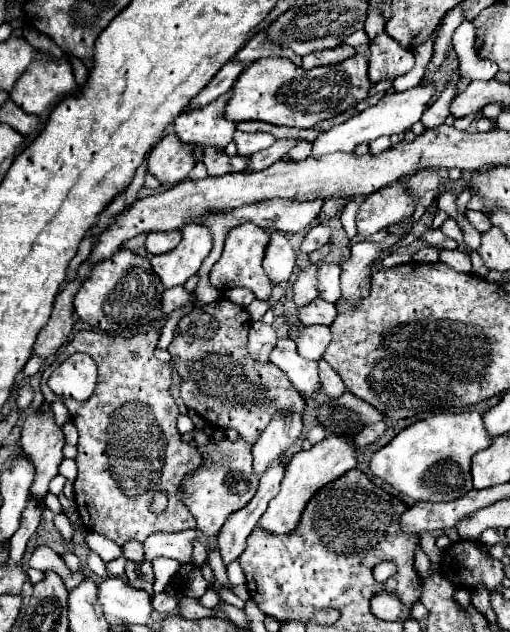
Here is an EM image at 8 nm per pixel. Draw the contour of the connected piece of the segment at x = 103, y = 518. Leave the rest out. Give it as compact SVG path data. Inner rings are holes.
M85 329L79 331L55 357L55 361L43 371L41 375L41 391L45 395L45 401L63 401L61 397L53 395L53 391L47 387L47 377L53 373L59 363L63 363L65 357L83 351L93 357L93 361L99 367L99 379L97 379L97 391L87 401L63 401L69 409L69 415L79 431L79 443L77 443L77 469L79 475L75 479L75 505L77 513L85 521L85 527L89 531L97 531L99 535L115 541L117 545L125 545L127 541L145 541L153 533L175 533L175 531L185 531L185 529L197 529L197 523L193 521L191 511L185 507L183 499L177 495L181 481L185 475L197 471L201 467L201 455L197 449L189 443L183 443L179 439L177 431L177 417L179 409L169 395L169 385L171 385L171 365L163 363L155 357L155 345L159 341L159 331L149 331L149 333L139 333L129 339L115 337ZM157 491L167 493L169 505L163 513L151 511L151 495Z

